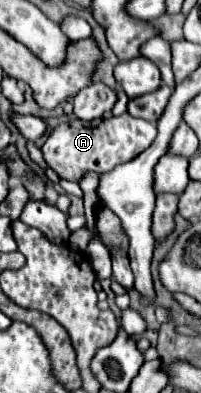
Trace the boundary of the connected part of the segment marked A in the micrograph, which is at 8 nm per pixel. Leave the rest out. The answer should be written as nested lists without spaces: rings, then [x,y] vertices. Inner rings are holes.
[[[130,114],[98,118],[94,122],[70,120],[56,128],[52,128],[42,152],[52,170],[60,174],[64,180],[78,182],[84,172],[110,172],[114,166],[126,164],[138,154],[142,154],[156,138],[156,124],[140,118],[132,118]]]

